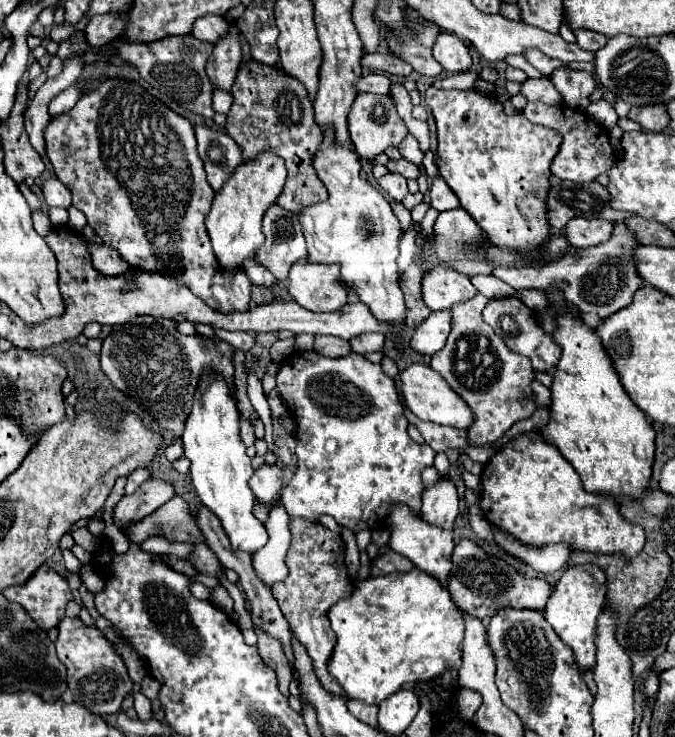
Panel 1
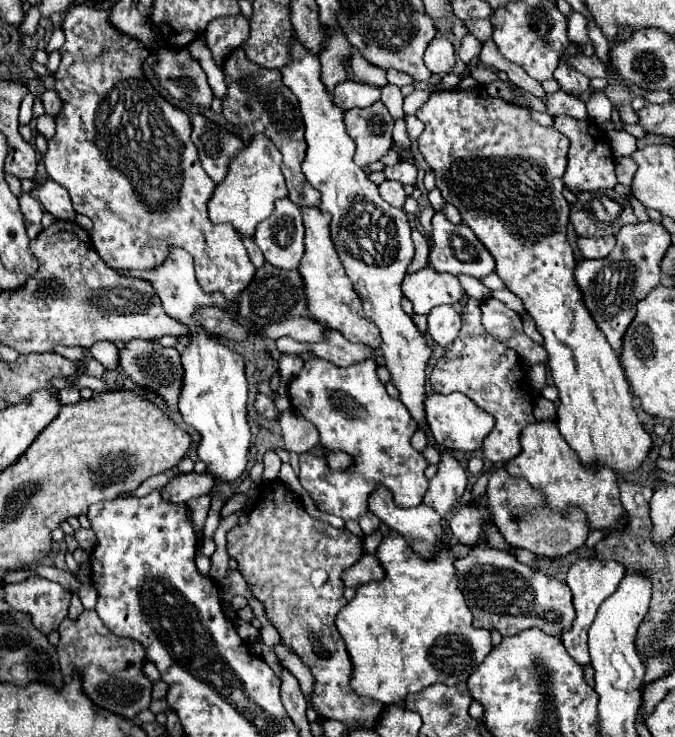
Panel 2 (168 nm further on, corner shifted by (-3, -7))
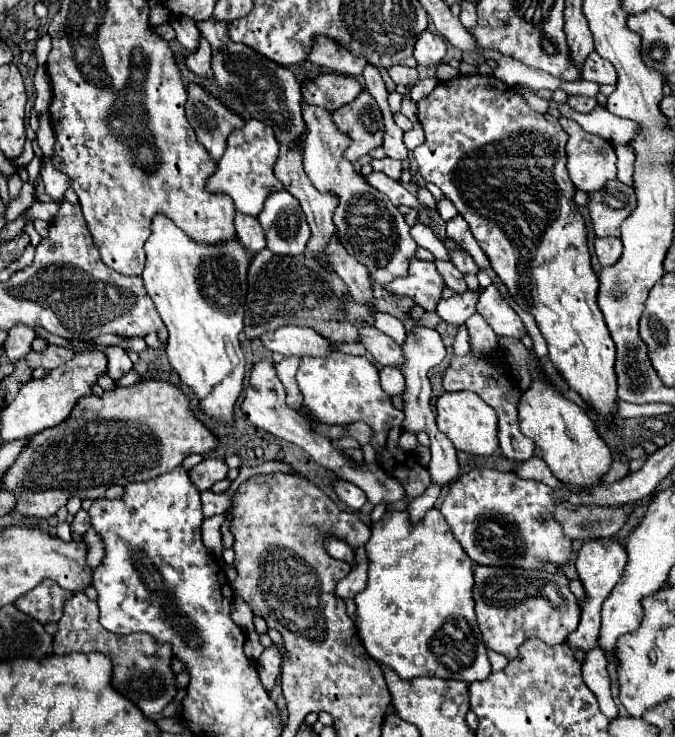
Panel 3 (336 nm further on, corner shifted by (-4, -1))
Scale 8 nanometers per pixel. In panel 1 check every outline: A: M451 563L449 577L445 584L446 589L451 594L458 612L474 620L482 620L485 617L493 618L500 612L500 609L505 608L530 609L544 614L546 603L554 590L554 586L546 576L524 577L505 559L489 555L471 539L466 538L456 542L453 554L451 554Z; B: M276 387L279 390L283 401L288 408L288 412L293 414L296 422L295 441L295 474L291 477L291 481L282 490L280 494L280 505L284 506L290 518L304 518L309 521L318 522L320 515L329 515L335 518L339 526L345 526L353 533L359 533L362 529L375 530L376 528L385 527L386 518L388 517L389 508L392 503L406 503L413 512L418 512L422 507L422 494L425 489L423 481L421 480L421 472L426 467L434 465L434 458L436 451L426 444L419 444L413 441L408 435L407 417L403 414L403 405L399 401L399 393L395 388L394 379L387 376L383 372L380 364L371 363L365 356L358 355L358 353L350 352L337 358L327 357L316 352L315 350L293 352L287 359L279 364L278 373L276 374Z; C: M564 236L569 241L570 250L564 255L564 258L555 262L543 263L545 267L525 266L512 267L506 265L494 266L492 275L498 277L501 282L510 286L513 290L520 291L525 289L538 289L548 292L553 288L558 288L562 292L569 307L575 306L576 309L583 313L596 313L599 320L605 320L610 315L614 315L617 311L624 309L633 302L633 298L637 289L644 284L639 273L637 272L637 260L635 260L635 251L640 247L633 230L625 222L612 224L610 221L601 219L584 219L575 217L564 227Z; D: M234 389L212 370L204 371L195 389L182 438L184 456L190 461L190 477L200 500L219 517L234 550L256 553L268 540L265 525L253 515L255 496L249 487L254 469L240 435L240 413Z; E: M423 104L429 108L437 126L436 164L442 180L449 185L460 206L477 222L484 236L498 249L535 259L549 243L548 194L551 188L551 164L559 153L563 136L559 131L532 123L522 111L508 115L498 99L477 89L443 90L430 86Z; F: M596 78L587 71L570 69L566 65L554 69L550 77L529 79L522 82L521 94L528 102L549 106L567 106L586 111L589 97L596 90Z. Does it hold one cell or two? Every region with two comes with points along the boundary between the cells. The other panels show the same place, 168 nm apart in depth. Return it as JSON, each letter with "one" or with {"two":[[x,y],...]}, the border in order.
{"A":"one","B":"one","C":{"two":[[614,224],[611,234],[606,240],[594,246],[571,249]]},"D":"one","E":"one","F":{"two":[[550,77],[552,84],[560,93],[563,104]]}}

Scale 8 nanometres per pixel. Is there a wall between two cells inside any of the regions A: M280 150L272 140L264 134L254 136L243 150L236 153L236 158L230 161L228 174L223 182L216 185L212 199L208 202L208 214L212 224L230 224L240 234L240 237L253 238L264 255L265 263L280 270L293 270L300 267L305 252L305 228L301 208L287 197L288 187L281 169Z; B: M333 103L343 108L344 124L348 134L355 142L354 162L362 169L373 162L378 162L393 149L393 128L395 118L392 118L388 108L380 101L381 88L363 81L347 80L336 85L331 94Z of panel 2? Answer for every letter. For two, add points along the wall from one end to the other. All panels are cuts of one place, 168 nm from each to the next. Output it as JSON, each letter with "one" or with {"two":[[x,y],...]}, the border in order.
{"A":{"two":[[286,197],[282,197],[274,203],[273,210],[269,216],[255,228],[253,237]]},"B":{"two":[[379,101],[364,107],[355,106],[344,110]]}}

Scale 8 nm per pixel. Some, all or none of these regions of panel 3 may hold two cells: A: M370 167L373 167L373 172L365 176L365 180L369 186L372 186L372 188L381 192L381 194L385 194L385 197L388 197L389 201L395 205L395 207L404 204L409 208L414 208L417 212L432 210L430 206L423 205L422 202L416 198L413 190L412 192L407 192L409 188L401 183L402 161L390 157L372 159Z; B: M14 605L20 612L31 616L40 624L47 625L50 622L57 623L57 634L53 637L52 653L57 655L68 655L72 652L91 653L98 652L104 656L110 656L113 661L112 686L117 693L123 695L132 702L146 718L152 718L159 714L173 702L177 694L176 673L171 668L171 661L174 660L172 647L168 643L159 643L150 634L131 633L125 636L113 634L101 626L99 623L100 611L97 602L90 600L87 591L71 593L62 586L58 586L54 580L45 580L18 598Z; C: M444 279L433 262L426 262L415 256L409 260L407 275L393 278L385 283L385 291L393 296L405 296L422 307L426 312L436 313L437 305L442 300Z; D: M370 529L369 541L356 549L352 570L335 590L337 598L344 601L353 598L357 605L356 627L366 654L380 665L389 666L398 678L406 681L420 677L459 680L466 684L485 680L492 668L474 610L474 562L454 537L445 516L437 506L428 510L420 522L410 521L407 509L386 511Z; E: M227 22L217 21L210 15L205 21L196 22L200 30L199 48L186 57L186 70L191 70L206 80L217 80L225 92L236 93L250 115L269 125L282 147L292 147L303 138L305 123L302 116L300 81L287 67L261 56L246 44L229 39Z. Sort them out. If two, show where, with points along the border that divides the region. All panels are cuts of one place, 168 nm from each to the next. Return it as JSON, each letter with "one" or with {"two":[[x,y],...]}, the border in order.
{"A":{"two":[[373,171],[380,171],[399,180]]},"B":{"two":[[72,593],[64,604],[62,614],[57,622]]},"C":"one","D":{"two":[[364,547],[367,558],[367,581],[365,587],[353,598]]},"E":{"two":[[200,34],[210,45],[212,55],[210,67],[215,77]]}}

